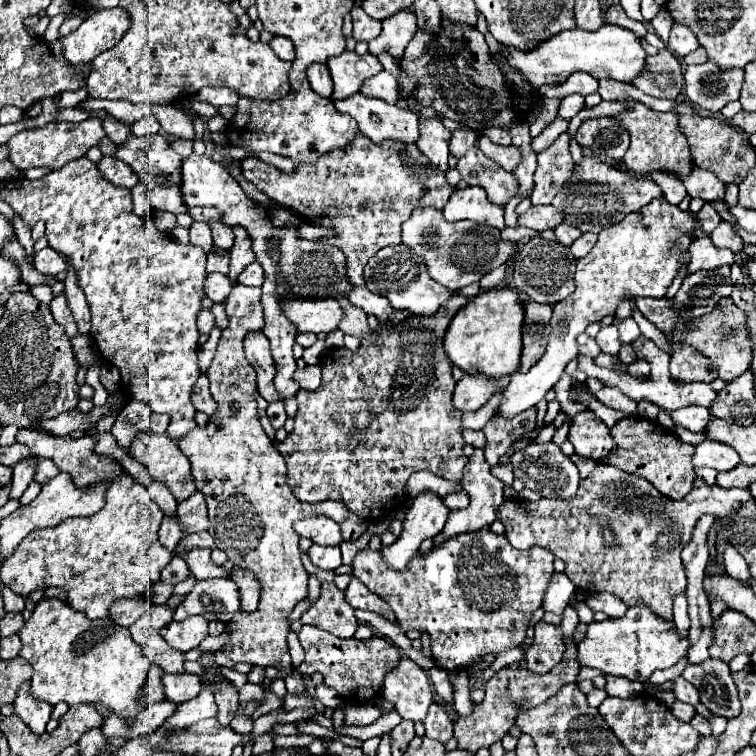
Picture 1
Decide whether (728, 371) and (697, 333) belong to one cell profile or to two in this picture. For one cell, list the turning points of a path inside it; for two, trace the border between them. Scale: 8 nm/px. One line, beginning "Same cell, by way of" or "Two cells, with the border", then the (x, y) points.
Same cell, by way of (710, 339)

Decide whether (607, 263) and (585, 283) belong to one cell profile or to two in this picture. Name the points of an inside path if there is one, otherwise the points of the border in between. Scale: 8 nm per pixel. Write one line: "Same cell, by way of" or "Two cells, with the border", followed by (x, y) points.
Same cell, by way of (591, 267)

